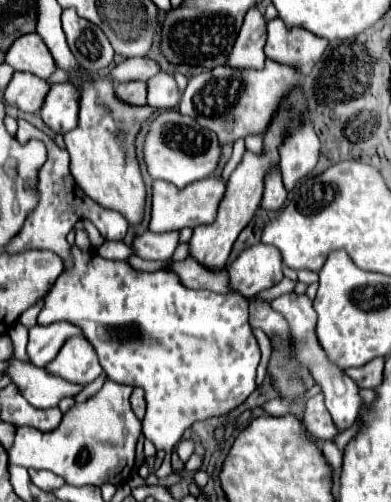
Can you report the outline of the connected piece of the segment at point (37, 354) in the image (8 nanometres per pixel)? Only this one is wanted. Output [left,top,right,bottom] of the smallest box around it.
[28,322,80,366]

